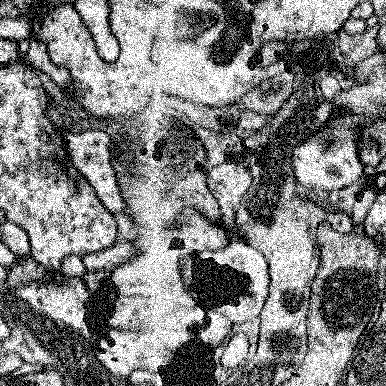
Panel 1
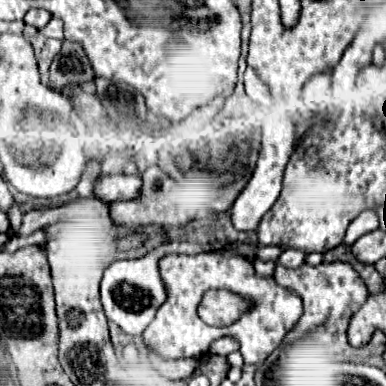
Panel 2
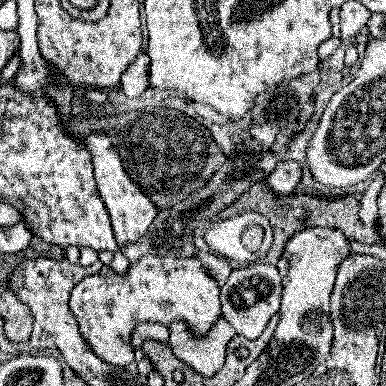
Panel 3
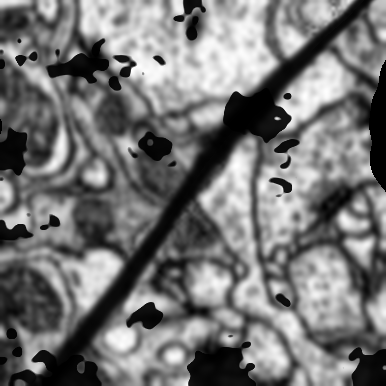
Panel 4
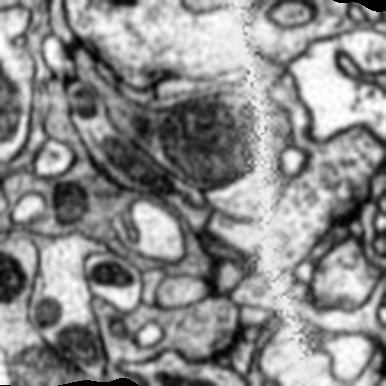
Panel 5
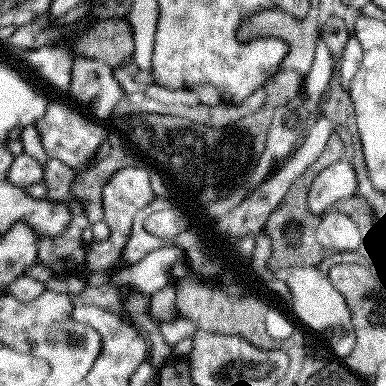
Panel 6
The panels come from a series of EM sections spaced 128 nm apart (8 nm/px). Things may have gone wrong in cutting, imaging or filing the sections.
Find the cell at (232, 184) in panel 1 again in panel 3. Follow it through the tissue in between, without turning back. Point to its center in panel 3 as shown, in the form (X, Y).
(287, 176)

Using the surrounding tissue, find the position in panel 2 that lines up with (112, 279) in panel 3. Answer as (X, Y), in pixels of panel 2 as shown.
(263, 280)

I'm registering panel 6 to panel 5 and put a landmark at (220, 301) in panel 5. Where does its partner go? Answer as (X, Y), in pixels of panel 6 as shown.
(190, 281)

